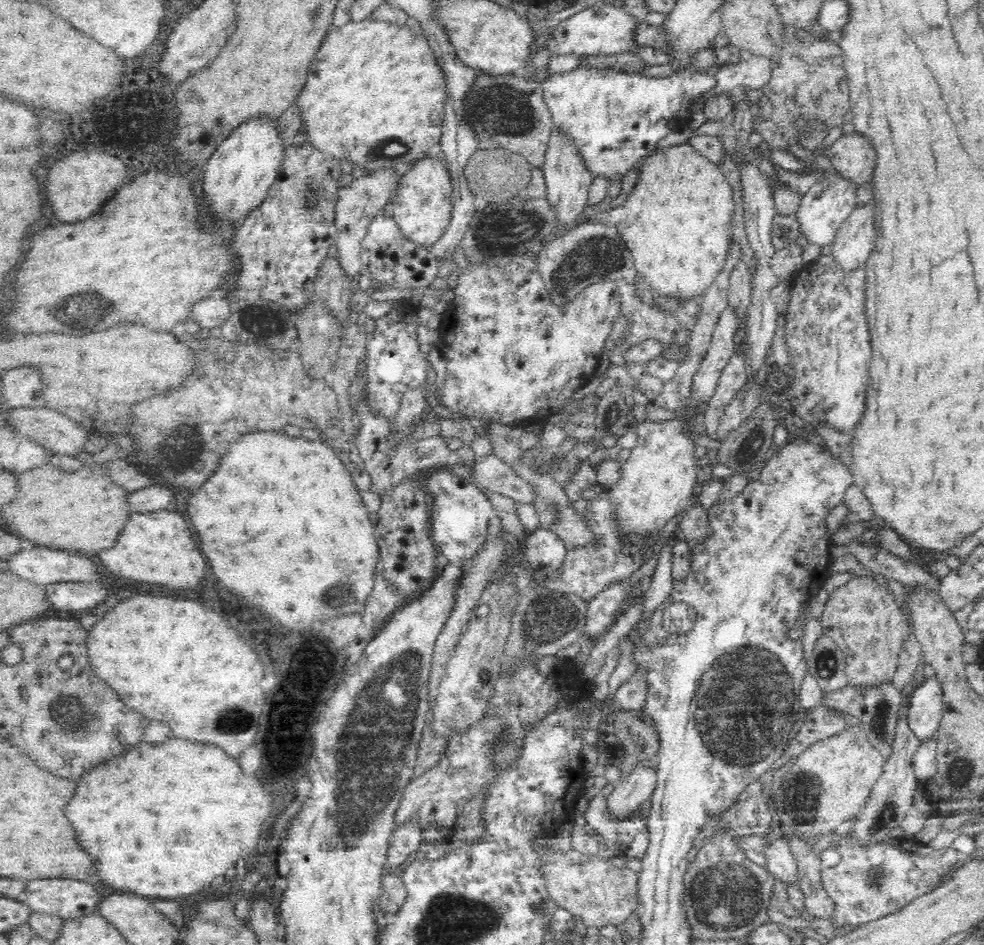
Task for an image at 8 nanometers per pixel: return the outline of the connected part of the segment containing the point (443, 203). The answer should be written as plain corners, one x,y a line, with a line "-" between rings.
434,151
415,161
414,166
401,176
393,200
393,218
404,237
416,245
432,248
451,223
454,206
452,177
442,165
440,153

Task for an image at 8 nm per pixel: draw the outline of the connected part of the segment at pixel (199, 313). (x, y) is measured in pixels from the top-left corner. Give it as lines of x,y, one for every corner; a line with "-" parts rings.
217,296
206,297
198,301
196,308
191,310
191,320
201,328
209,328
217,333
221,326
230,320
232,311
230,308
230,298
219,298

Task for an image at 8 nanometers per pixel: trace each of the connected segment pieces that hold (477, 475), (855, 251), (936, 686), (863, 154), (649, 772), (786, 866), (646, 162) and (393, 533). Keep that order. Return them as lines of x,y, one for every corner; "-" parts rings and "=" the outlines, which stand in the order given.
494,454
475,459
471,471
473,483
481,489
499,492
518,503
533,504
537,499
537,486
524,480
512,466
=
876,204
856,208
850,218
843,222
831,244
831,255
844,270
865,266
876,246
=
924,678
924,682
911,695
908,726
920,742
936,737
943,717
943,691
937,678
=
855,131
848,136
842,135
824,153
831,161
832,171
850,178
857,186
870,182
876,166
876,150
872,148
872,140
=
637,764
630,774
615,783
615,789
607,796
609,814
612,819
629,817
640,809
640,804
653,795
657,785
657,765
644,767
=
774,839
766,851
767,870
774,878
788,885
799,886
798,863
786,840
=
689,143
680,144
667,149
657,149
652,151
640,161
639,176
635,187
631,193
623,200
615,204
615,209
612,212
608,212
608,224
612,224
618,229
618,232
622,235
628,250
634,257
636,270
643,276
646,284
656,292
656,295
662,297
668,297
672,300
673,305
676,303
684,304
686,301
698,301
707,290
710,285
715,281
715,278
722,273
727,262
727,258
731,254
731,244
734,243
732,239
732,225
734,216
734,204
732,202
732,187
724,177
720,166
713,164
709,159
700,155
=
425,471
408,474
400,484
380,496
381,507
375,535
382,562
384,579
406,602
421,597
434,584
434,568
439,549
431,537
431,510
434,499
423,484

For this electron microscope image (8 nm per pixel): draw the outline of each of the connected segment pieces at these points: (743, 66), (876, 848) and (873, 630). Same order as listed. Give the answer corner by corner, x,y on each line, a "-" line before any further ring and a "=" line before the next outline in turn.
753,55
748,60
734,59
722,65
715,78
717,86
709,94
728,94
744,87
762,89
772,80
772,72
772,60
768,57
=
899,837
886,843
876,843
874,846
864,846
850,838
837,839
839,840
838,846
833,848
841,855
841,861
833,867
826,867
821,876
823,890
834,901
834,916
831,919
834,928
863,925
902,910
915,898
938,887
940,878
948,876
948,872
954,868
954,864
964,857
952,846
945,849
934,849
913,839
900,839
=
863,575
853,577
829,595
820,619
822,634
832,638
843,652
849,685
872,687
892,683
898,654
909,631
895,594
878,577

